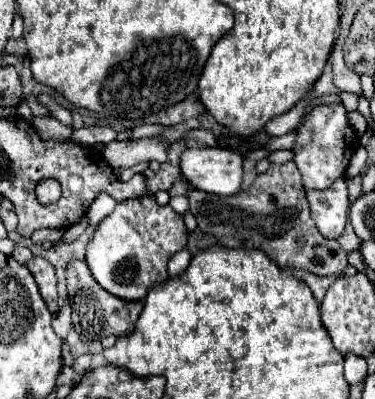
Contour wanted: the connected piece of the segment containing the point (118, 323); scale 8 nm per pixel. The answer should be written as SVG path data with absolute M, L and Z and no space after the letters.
M73 260L67 268L67 290L71 296L73 308L73 326L79 332L81 340L103 340L105 336L127 336L133 330L133 324L143 308L141 300L119 300L105 292L97 280L93 280L85 262Z

